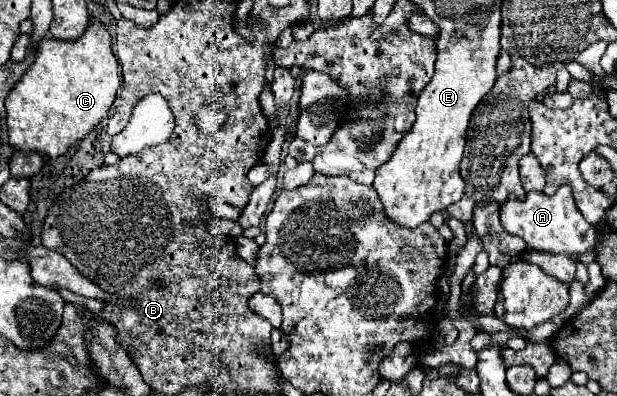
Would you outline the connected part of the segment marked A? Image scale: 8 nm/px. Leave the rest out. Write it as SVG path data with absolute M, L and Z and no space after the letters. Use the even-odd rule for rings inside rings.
M562 186L554 196L546 196L544 192L528 192L524 200L508 196L508 200L500 206L500 220L506 232L526 240L530 250L570 256L592 250L596 246L598 232L592 224L584 220L584 216L576 208L572 200L572 190L568 186Z

